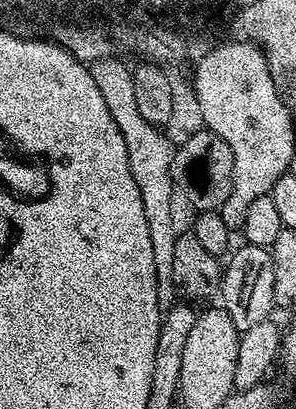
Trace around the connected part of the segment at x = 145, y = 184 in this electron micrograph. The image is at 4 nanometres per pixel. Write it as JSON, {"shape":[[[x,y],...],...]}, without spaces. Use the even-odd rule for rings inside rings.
{"shape":[[[101,62],[97,66],[97,80],[99,92],[115,120],[119,124],[119,132],[123,132],[123,144],[127,144],[127,164],[131,168],[131,176],[135,176],[135,184],[143,196],[143,213],[147,215],[147,224],[151,228],[151,248],[155,248],[155,276],[157,277],[157,299],[162,311],[171,309],[175,304],[177,286],[171,276],[171,260],[175,256],[175,240],[179,233],[178,227],[173,227],[173,194],[175,198],[175,183],[173,180],[173,157],[169,155],[169,146],[165,146],[165,138],[161,134],[153,134],[145,122],[141,122],[139,108],[133,106],[133,86],[129,86],[129,74],[117,66],[117,62]]]}

